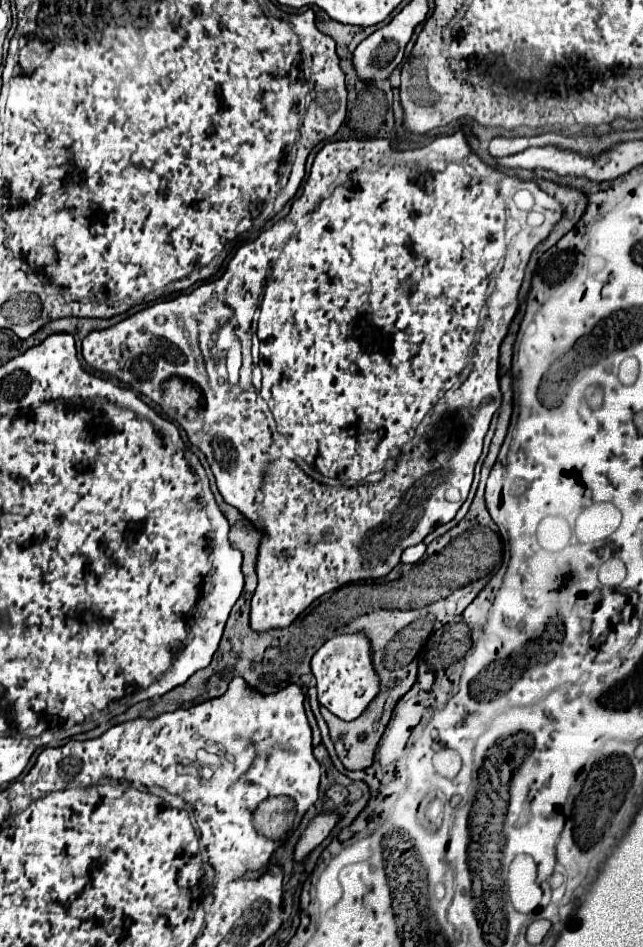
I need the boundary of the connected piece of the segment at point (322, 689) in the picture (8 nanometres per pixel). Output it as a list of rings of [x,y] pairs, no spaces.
[[[362,633],[340,635],[326,641],[312,657],[312,673],[318,681],[318,701],[344,721],[356,719],[378,693],[378,677],[370,661],[370,645]]]

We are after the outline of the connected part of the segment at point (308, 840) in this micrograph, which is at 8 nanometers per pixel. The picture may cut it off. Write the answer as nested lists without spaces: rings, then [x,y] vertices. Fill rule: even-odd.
[[[322,813],[322,815],[314,817],[314,821],[310,821],[306,833],[302,833],[302,837],[296,845],[296,853],[294,853],[296,861],[302,861],[316,845],[320,845],[328,837],[328,833],[336,825],[336,821],[338,821],[338,817],[334,813]]]

